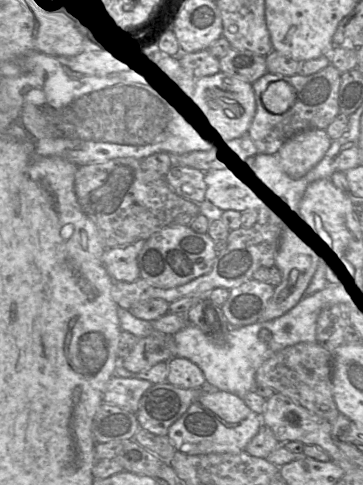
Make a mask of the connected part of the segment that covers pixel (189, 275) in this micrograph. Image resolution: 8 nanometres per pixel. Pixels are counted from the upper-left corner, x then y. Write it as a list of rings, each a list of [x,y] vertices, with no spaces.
[[[164,227],[140,244],[106,249],[102,262],[114,281],[131,283],[141,278],[154,287],[169,289],[184,285],[208,273],[216,256],[214,243],[189,227]]]

